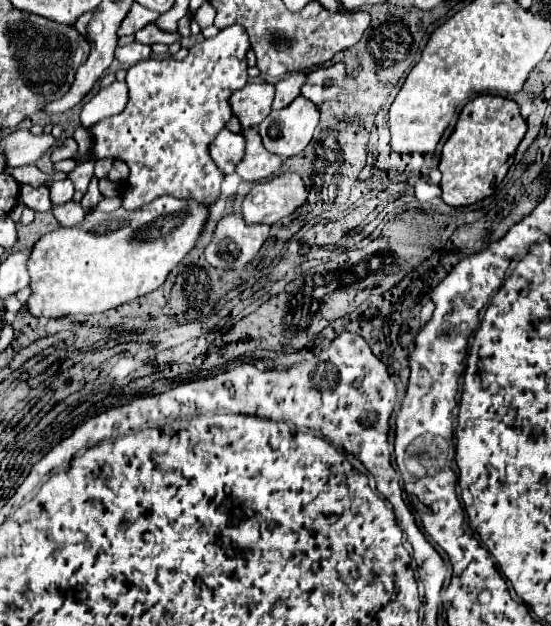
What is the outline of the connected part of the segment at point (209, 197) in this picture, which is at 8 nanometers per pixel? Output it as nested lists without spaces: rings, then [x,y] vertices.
[[[227,26],[211,40],[195,44],[183,60],[175,58],[149,58],[137,62],[127,70],[129,104],[127,108],[111,118],[99,120],[89,128],[93,136],[93,148],[88,160],[95,158],[117,158],[129,166],[129,198],[123,198],[123,208],[137,210],[155,198],[169,194],[175,198],[195,198],[199,202],[211,204],[217,200],[223,172],[215,166],[209,156],[209,144],[223,130],[231,118],[229,96],[247,84],[247,52],[249,52],[247,32],[239,26]]]

